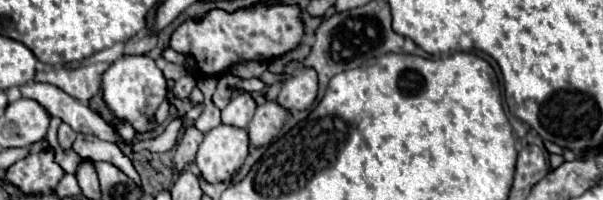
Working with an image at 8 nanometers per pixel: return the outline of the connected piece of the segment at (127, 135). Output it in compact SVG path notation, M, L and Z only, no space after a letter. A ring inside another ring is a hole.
M112 118L112 126L116 128L116 132L120 134L120 138L130 144L134 138L136 138L136 132L132 130L132 126L120 126L120 122L116 122L116 118Z

